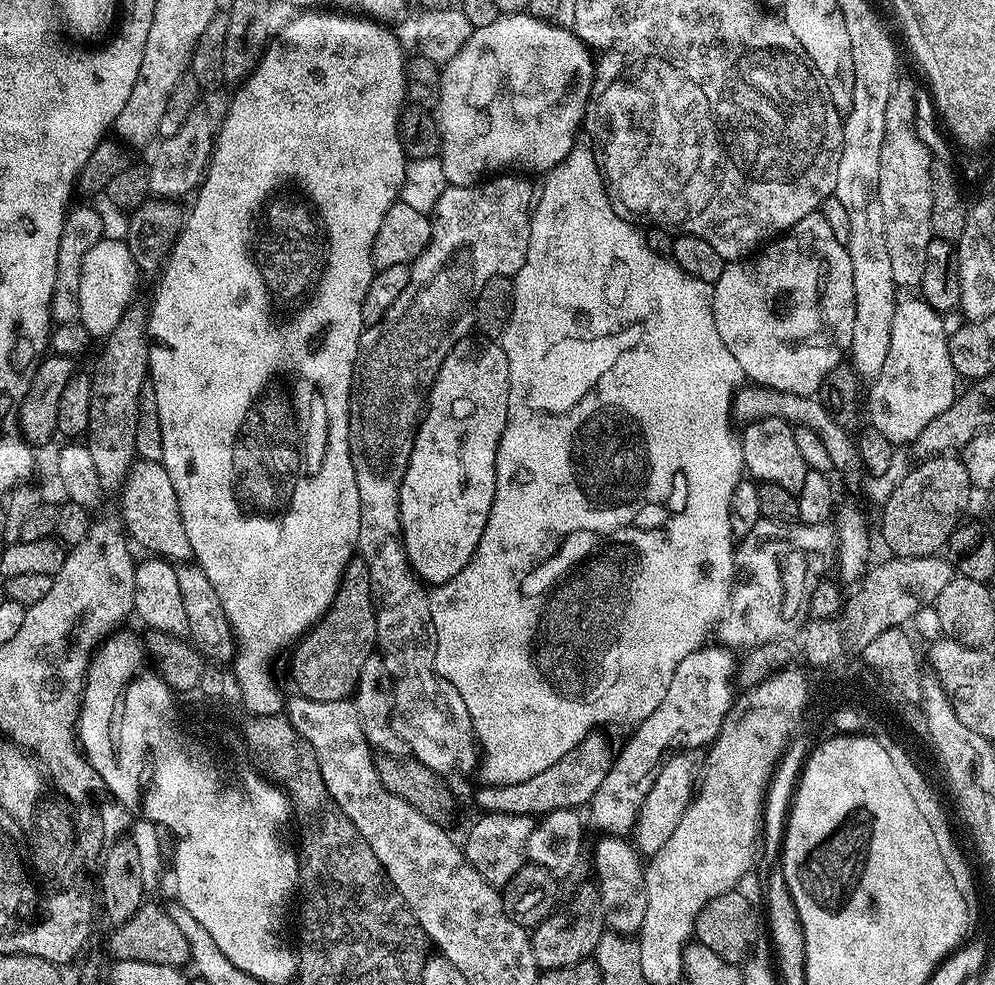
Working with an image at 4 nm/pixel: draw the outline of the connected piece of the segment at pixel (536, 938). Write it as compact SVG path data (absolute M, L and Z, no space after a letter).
M595 883L582 885L573 894L572 901L562 908L553 911L552 915L531 929L532 953L537 969L568 968L571 964L589 959L596 951L601 932L605 931L606 925L600 911L600 894Z

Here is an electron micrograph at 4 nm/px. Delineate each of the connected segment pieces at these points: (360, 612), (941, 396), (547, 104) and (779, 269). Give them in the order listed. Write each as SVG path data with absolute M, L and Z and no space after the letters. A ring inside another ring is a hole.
M354 558L340 576L334 602L291 649L295 691L314 702L349 699L356 691L366 658L370 658L377 648L376 607L372 601L370 570L364 560Z
M915 298L916 300L904 300L901 299L896 305L894 310L894 330L890 330L890 354L886 354L886 362L882 365L882 370L871 381L872 389L867 389L866 392L866 416L870 419L871 427L878 430L878 434L886 434L886 438L893 446L911 445L912 441L918 438L918 434L922 434L922 430L926 430L926 425L930 422L934 422L934 418L938 418L938 414L942 414L942 410L946 410L956 400L958 395L958 377L954 370L954 362L950 358L950 350L948 349L948 342L950 339L949 329L944 329L945 317L941 313L935 312L922 298Z
M501 14L490 26L475 29L466 46L450 63L443 65L440 73L440 151L449 185L470 188L489 174L500 174L505 170L516 174L551 172L578 143L576 131L579 128L581 131L595 79L596 65L588 45L573 29L559 23L527 14Z
M817 210L806 214L802 222L751 258L725 263L722 278L711 289L710 307L718 338L734 354L752 384L786 394L815 397L826 374L845 359L850 338L854 338L854 266L847 247L834 238L834 230Z

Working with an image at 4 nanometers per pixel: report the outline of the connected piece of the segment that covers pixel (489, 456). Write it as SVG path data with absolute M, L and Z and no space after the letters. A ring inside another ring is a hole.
M465 338L452 347L450 354L446 354L446 362L438 370L438 374L432 383L432 389L428 391L426 407L422 413L422 419L416 430L414 446L410 454L410 462L406 466L406 474L402 478L400 487L400 536L404 539L404 553L408 556L408 565L413 573L425 585L439 586L447 583L470 562L474 550L478 550L478 542L482 538L482 530L486 530L486 522L490 518L490 506L494 506L494 494L496 493L496 455L502 438L502 430L506 430L506 418L508 417L508 395L510 394L510 366L506 362L503 343L492 338Z

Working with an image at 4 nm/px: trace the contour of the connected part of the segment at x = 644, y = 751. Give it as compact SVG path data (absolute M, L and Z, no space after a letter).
M705 646L699 648L697 652L691 652L674 670L674 678L670 678L670 686L666 689L666 698L662 698L658 710L650 714L641 724L635 725L632 737L624 744L624 749L613 759L612 769L602 778L602 786L593 794L590 801L592 808L592 820L598 827L604 828L608 834L624 834L635 825L636 814L640 811L642 802L646 794L650 794L650 786L658 778L661 768L669 763L671 752L680 752L683 748L696 748L707 746L715 740L720 732L722 722L726 714L732 708L734 691L732 692L732 676L737 675L738 660L735 660L733 649L728 646Z

